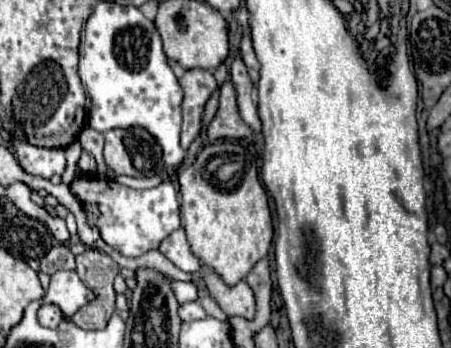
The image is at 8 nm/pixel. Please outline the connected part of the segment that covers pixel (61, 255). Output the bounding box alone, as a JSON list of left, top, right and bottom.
[41,245,75,275]

